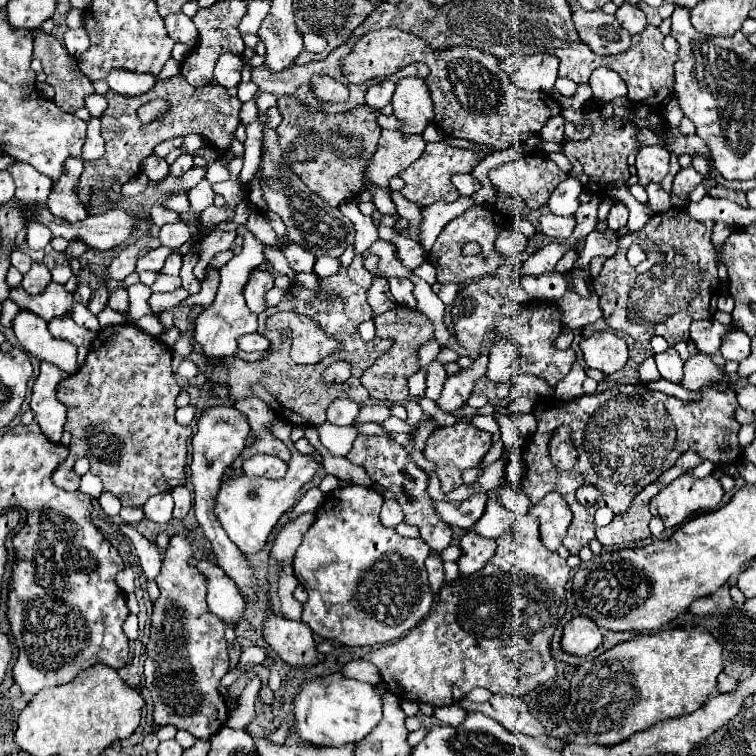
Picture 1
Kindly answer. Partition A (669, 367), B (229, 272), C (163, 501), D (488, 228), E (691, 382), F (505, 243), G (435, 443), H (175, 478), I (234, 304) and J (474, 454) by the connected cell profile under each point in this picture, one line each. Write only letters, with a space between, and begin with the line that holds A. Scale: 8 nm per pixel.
A
B I
C
D
E
F
G J
H

